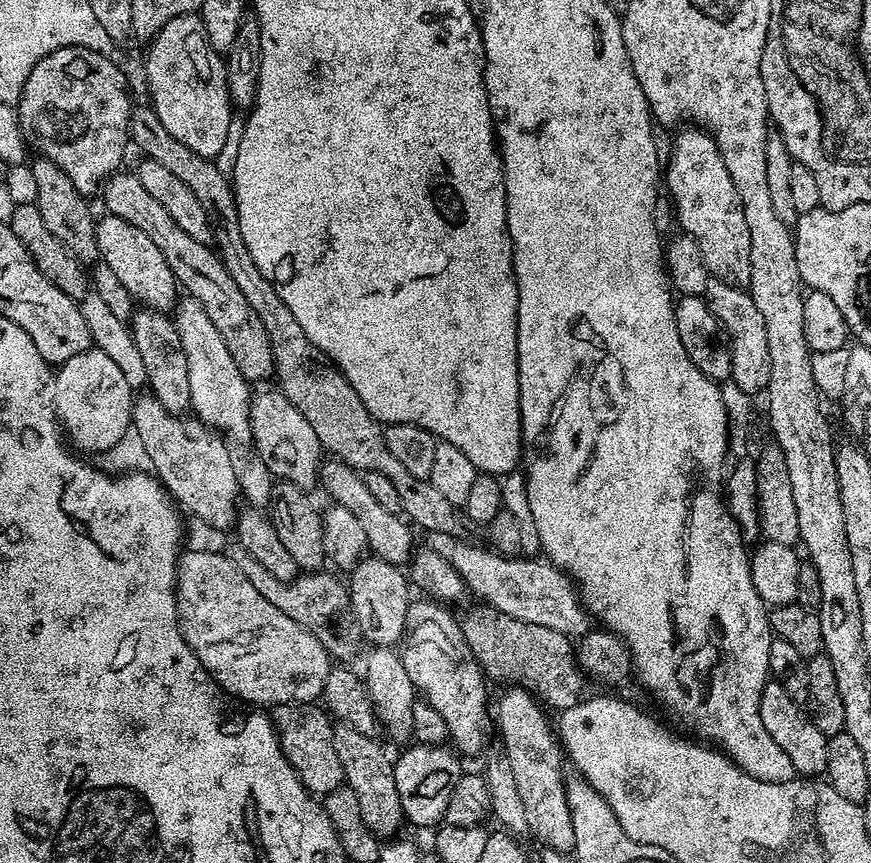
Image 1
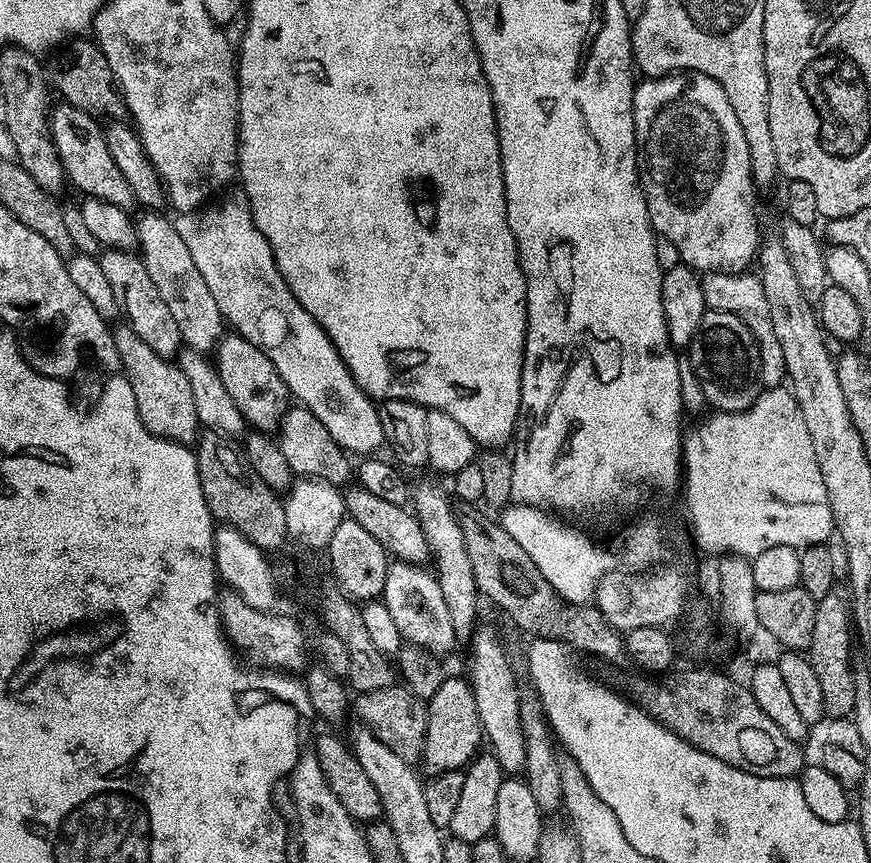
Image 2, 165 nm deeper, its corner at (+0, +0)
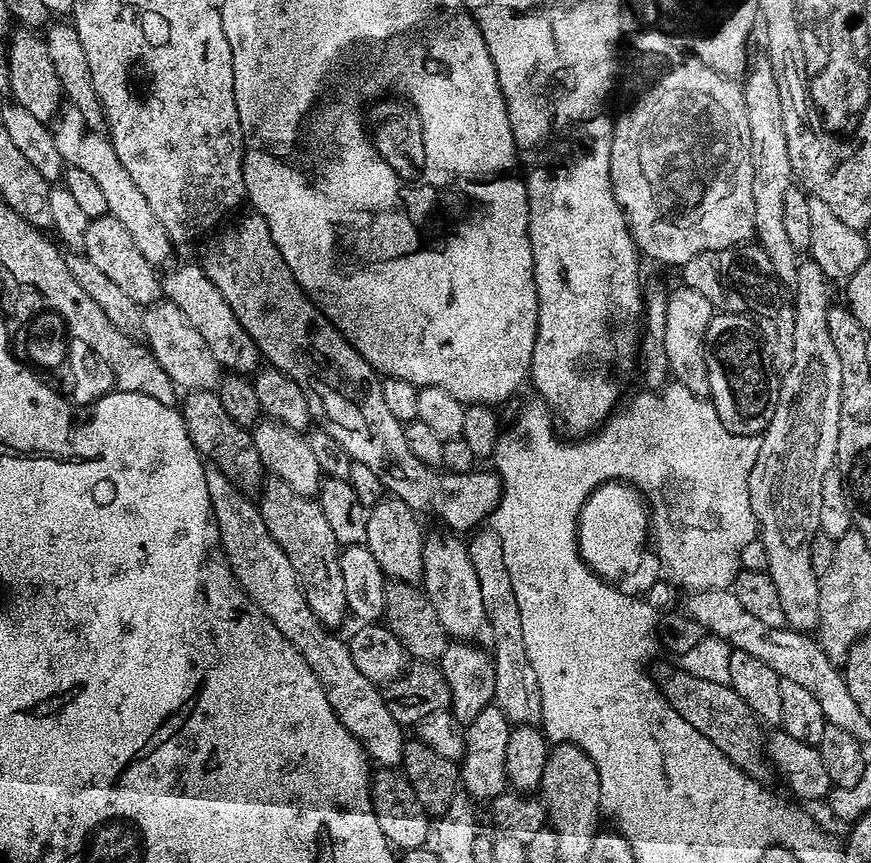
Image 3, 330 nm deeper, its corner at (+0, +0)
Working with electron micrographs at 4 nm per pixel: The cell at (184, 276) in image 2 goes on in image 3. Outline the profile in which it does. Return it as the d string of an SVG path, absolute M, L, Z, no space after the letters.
M69 107L67 111L64 117L63 115L59 117L60 125L55 125L54 128L58 154L62 154L65 165L93 176L106 198L108 215L118 218L118 222L126 226L130 238L134 238L138 251L142 253L142 258L146 258L146 262L154 266L161 266L160 264L164 263L167 265L169 263L167 260L172 256L174 242L166 234L166 226L162 226L154 210L150 210L150 202L146 202L146 197L142 195L142 190L138 190L134 178L130 178L126 166L118 162L118 154L114 154L111 139L103 131L88 128L86 118L82 118L82 114L78 114L76 108Z

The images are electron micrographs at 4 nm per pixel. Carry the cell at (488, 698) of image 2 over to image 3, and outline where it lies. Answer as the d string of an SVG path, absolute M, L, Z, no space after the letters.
M429 533L424 539L423 572L420 579L422 590L437 611L438 622L451 639L471 642L477 647L491 647L493 634L489 619L486 618L478 574L470 562L467 545L455 535L441 533L432 535Z

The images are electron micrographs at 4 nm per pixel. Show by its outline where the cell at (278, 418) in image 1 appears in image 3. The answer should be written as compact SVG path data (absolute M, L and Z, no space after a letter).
M199 263L180 264L177 268L171 268L169 267L167 269L169 272L163 273L162 276L163 299L176 304L186 314L188 323L202 334L203 341L209 346L221 369L232 374L255 373L262 364L260 348L254 342L254 338L246 334L234 310L230 310L230 302L222 298L222 290L218 290L218 286L210 282L210 278Z

